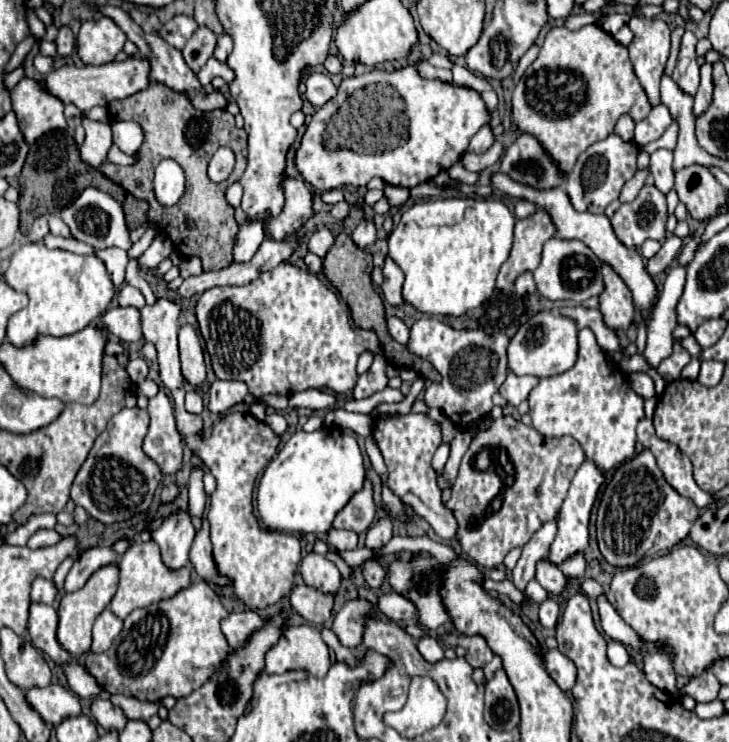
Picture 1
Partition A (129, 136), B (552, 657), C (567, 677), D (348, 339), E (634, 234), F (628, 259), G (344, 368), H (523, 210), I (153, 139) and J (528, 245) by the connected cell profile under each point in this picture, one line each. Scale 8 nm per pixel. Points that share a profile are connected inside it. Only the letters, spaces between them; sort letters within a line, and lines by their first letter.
A
B C
D G
E
F
H
I
J

